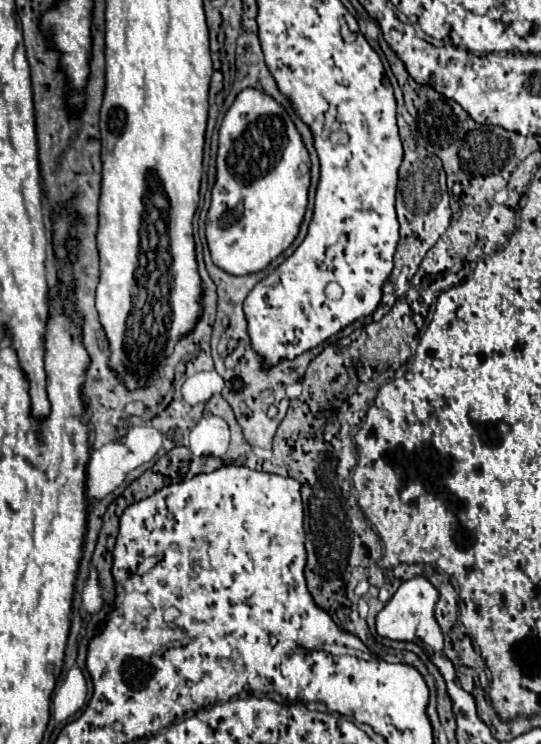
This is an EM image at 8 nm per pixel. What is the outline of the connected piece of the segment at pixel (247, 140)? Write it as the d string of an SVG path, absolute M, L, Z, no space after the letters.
M256 88L242 90L218 134L216 184L206 216L212 262L232 276L264 270L296 238L306 212L310 156L288 112Z

